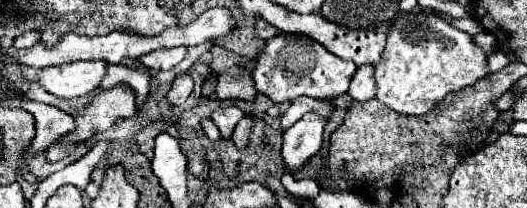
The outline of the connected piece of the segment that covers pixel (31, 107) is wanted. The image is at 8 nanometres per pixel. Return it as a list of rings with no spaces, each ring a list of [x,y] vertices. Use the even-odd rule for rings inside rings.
[[[21,98],[21,108],[23,110],[29,110],[35,120],[37,120],[37,132],[33,136],[33,140],[27,144],[25,152],[41,152],[45,150],[53,140],[57,140],[61,134],[67,134],[75,128],[73,124],[73,118],[55,108],[55,106],[49,106],[49,104],[43,104],[43,102],[35,102],[35,100],[29,100],[29,98]]]

